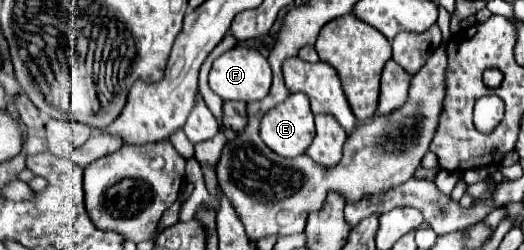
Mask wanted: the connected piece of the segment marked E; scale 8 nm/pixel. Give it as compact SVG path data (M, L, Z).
M292 93L284 103L268 111L260 123L260 137L274 153L280 153L282 157L298 157L306 153L314 139L314 113L310 111L308 97L304 93Z

